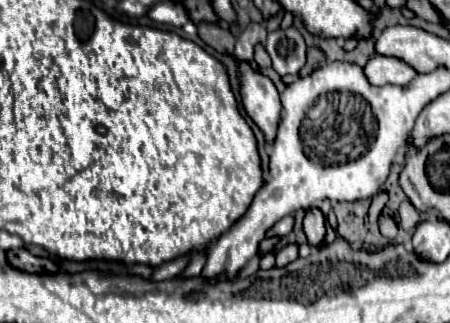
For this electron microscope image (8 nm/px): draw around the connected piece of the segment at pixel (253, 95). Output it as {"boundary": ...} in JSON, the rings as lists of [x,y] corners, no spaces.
{"boundary":[[[241,62],[241,100],[249,118],[261,128],[271,146],[281,120],[281,98],[273,82],[257,74],[247,62]]]}

